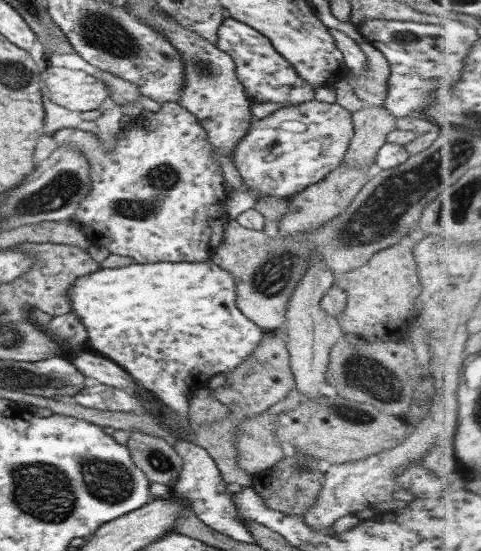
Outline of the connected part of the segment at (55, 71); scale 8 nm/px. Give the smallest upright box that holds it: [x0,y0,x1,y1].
[44,64,109,113]

